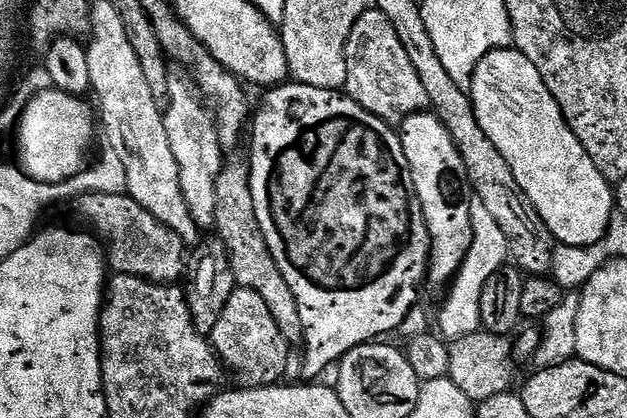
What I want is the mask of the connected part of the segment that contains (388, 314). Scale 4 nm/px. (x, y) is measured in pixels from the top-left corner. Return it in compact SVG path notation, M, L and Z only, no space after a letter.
M294 80L288 81L286 84L280 84L274 88L268 89L267 94L263 98L263 103L259 106L259 111L254 111L253 123L249 128L249 138L251 134L251 154L249 153L249 161L251 164L251 191L253 192L253 204L257 212L257 224L261 224L261 232L265 236L265 244L269 244L269 252L273 252L273 260L277 260L277 268L281 268L281 276L285 276L285 284L289 284L289 288L293 288L293 296L297 296L297 312L301 312L301 324L303 325L303 340L302 347L307 348L303 354L303 374L304 379L315 380L319 373L322 372L326 366L334 367L339 359L345 357L353 348L358 346L366 346L374 343L382 334L387 334L390 330L398 331L405 320L405 316L409 315L409 310L420 301L419 289L422 288L423 282L425 286L425 279L427 278L427 268L431 261L431 237L429 236L429 228L425 224L425 216L421 208L421 200L415 191L413 184L413 176L409 164L405 160L405 152L403 145L399 139L396 127L390 122L383 122L377 116L373 116L369 112L365 112L365 108L361 108L361 104L357 104L352 98L348 98L346 93L337 90L326 90L325 88L313 88L306 86L303 82Z

